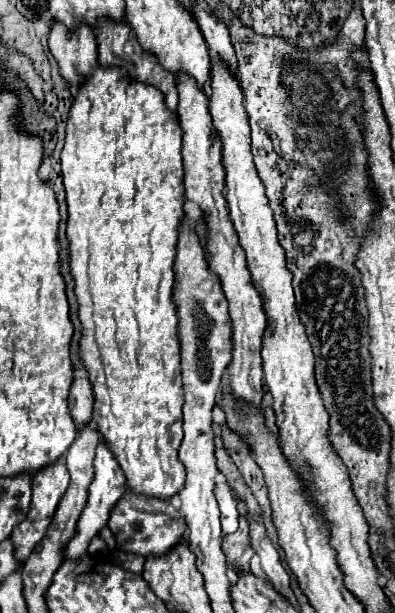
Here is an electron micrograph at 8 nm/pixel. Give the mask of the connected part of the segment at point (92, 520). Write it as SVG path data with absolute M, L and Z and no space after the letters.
M101 442L97 446L97 456L95 456L95 478L93 478L93 484L89 488L89 500L87 500L87 506L83 508L79 520L77 520L77 532L75 536L65 544L63 548L63 560L81 560L81 556L85 556L87 552L87 546L91 542L91 538L103 528L107 526L107 518L111 514L111 510L115 508L117 500L125 494L125 476L123 476L123 470L119 468L117 460L113 458L113 454L109 452L109 448Z

